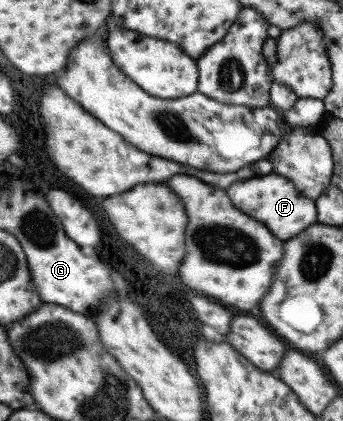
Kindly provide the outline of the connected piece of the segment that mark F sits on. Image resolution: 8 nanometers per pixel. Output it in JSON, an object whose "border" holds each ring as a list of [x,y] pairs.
{"border":[[[266,173],[262,178],[234,182],[226,188],[232,204],[244,214],[262,223],[276,238],[288,240],[312,225],[315,220],[315,202],[302,194],[287,178],[276,173]]]}

